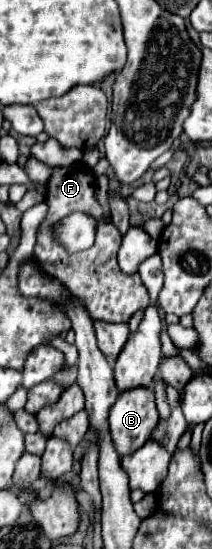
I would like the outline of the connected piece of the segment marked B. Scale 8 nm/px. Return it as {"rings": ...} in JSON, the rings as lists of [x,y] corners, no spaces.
{"rings":[[[151,387],[123,391],[109,411],[109,435],[115,451],[123,455],[135,453],[149,441],[159,421],[155,395]]]}

